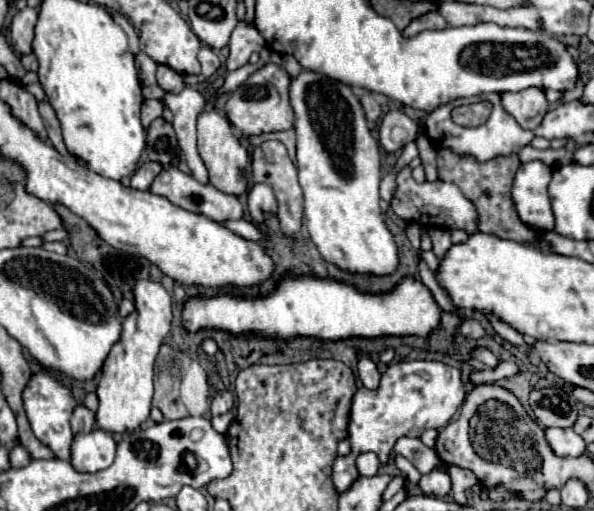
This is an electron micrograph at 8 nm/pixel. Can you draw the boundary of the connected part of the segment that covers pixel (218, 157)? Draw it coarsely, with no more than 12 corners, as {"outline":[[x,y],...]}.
{"outline":[[198,116],[198,152],[212,186],[248,190],[248,150],[228,118]]}

